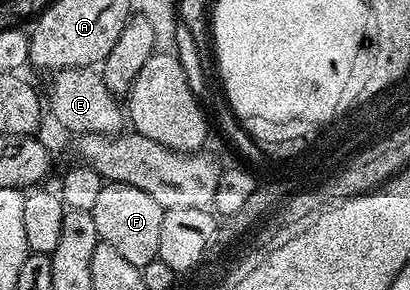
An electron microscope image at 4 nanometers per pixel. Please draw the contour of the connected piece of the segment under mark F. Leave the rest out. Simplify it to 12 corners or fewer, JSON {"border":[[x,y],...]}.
{"border":[[108,181],[91,212],[100,242],[143,269],[160,258],[165,210]]}

